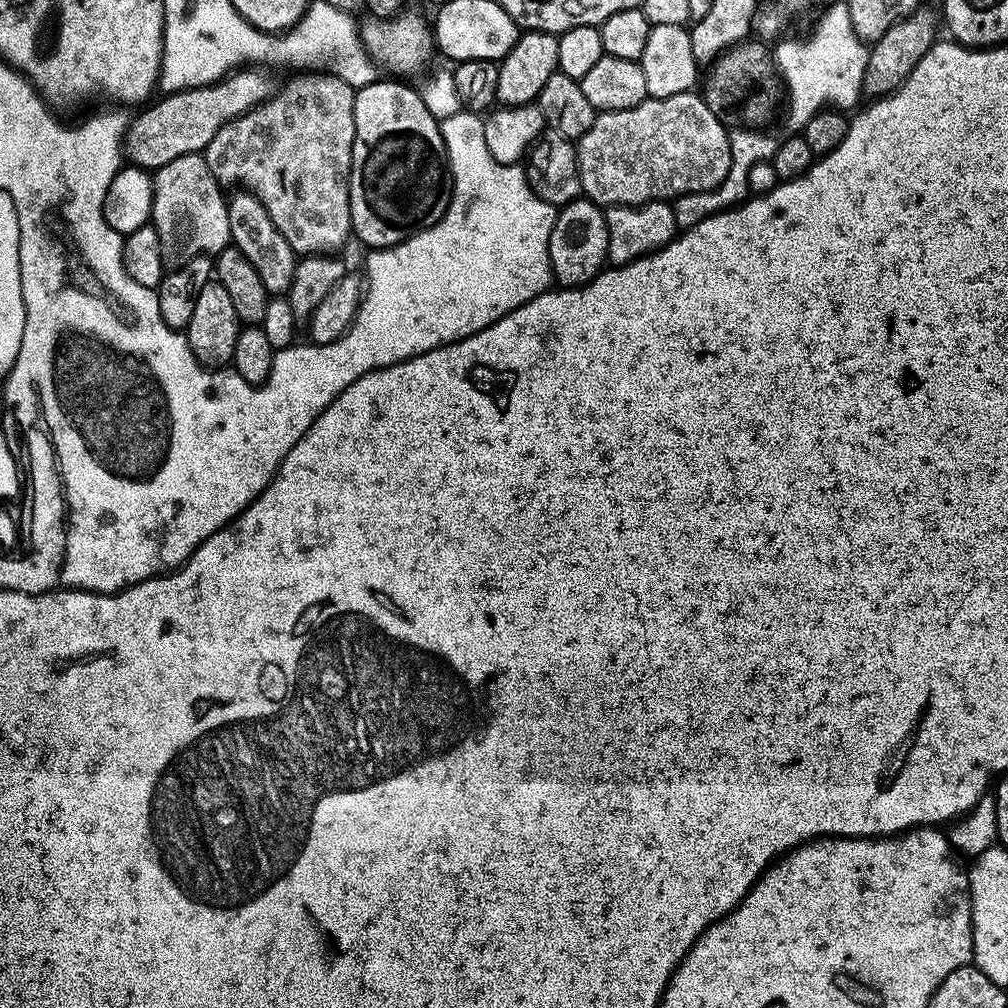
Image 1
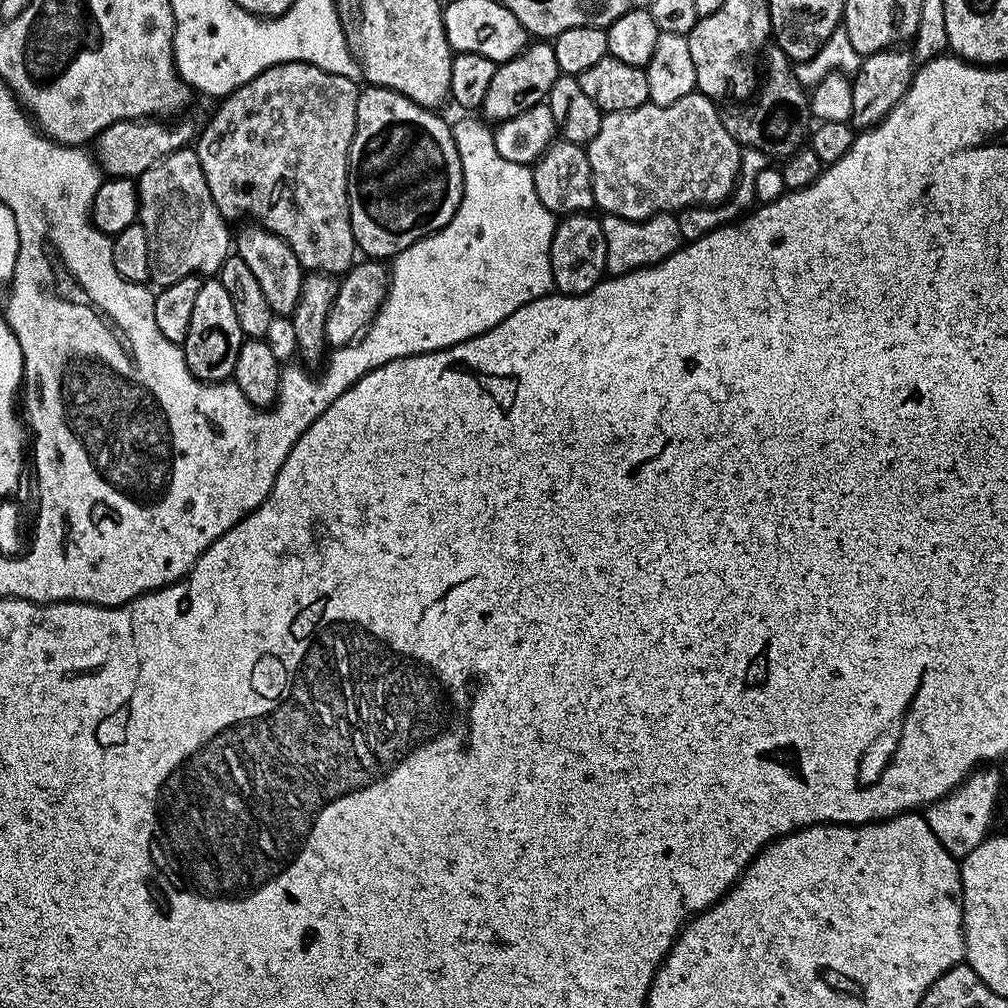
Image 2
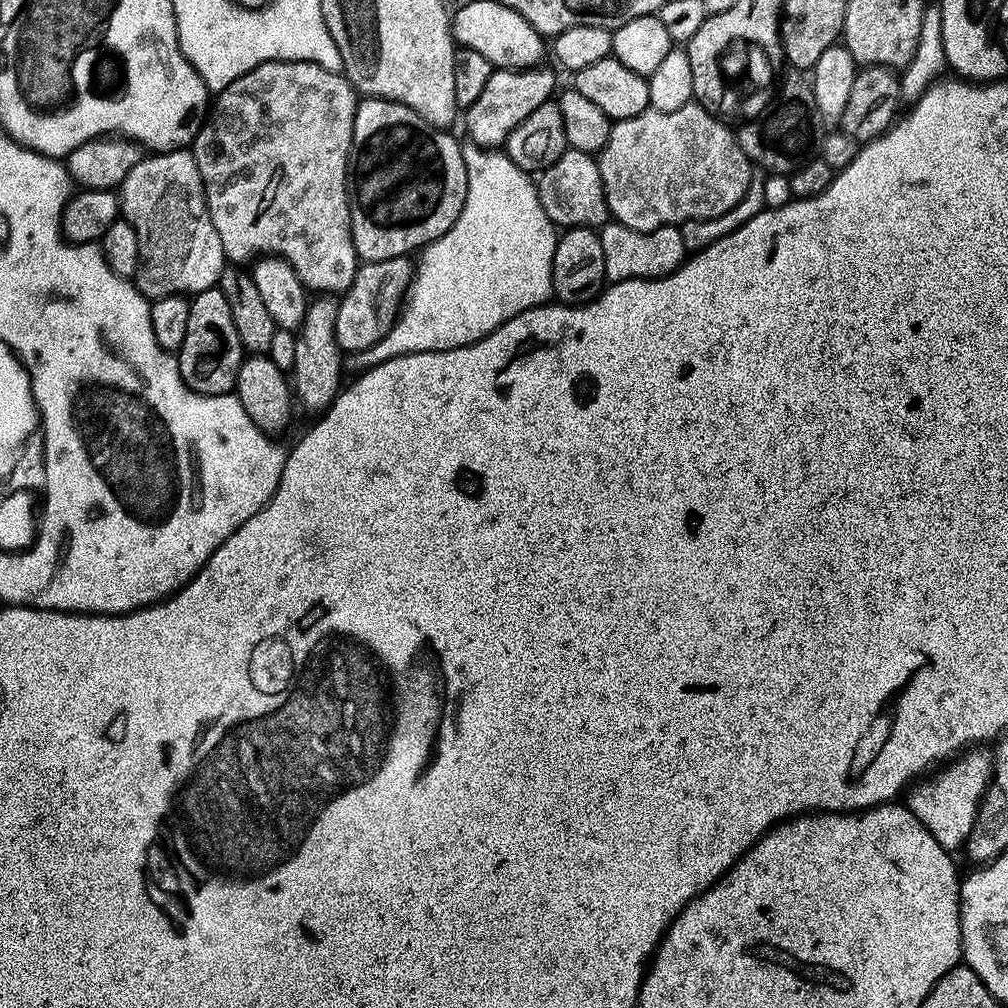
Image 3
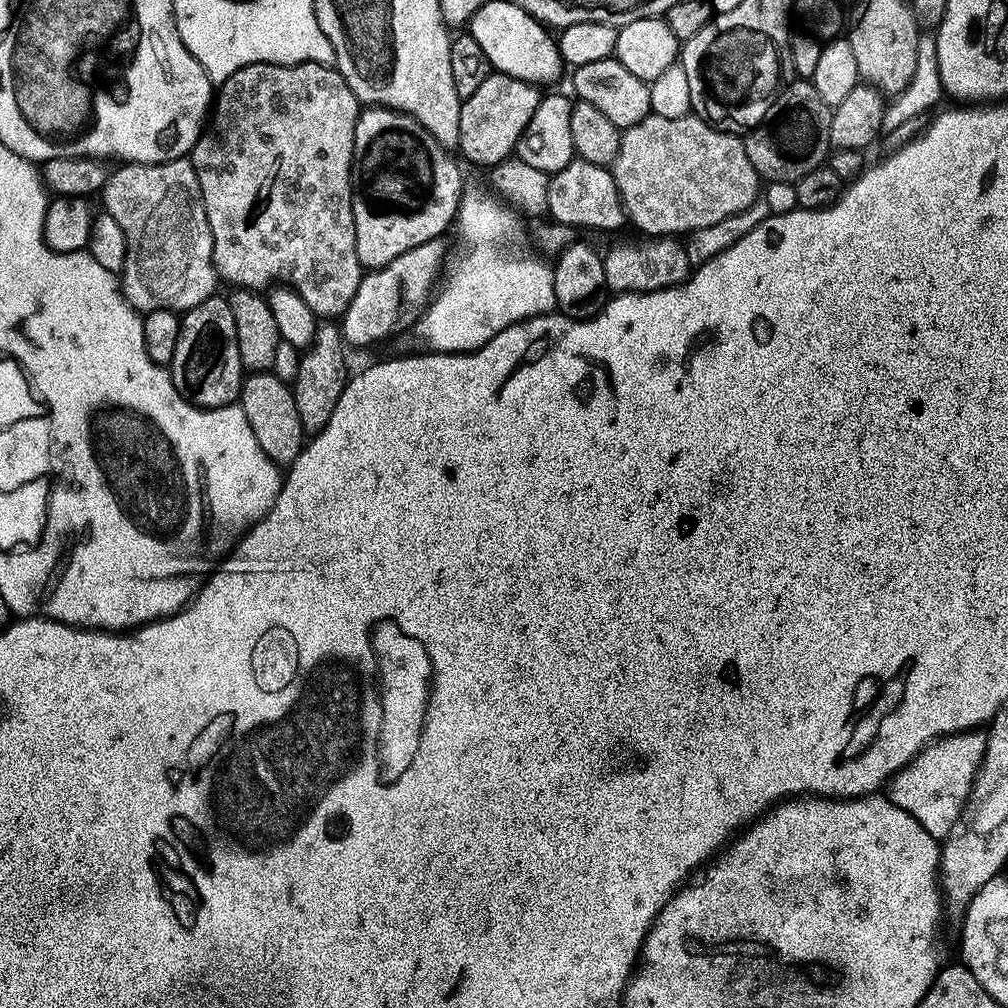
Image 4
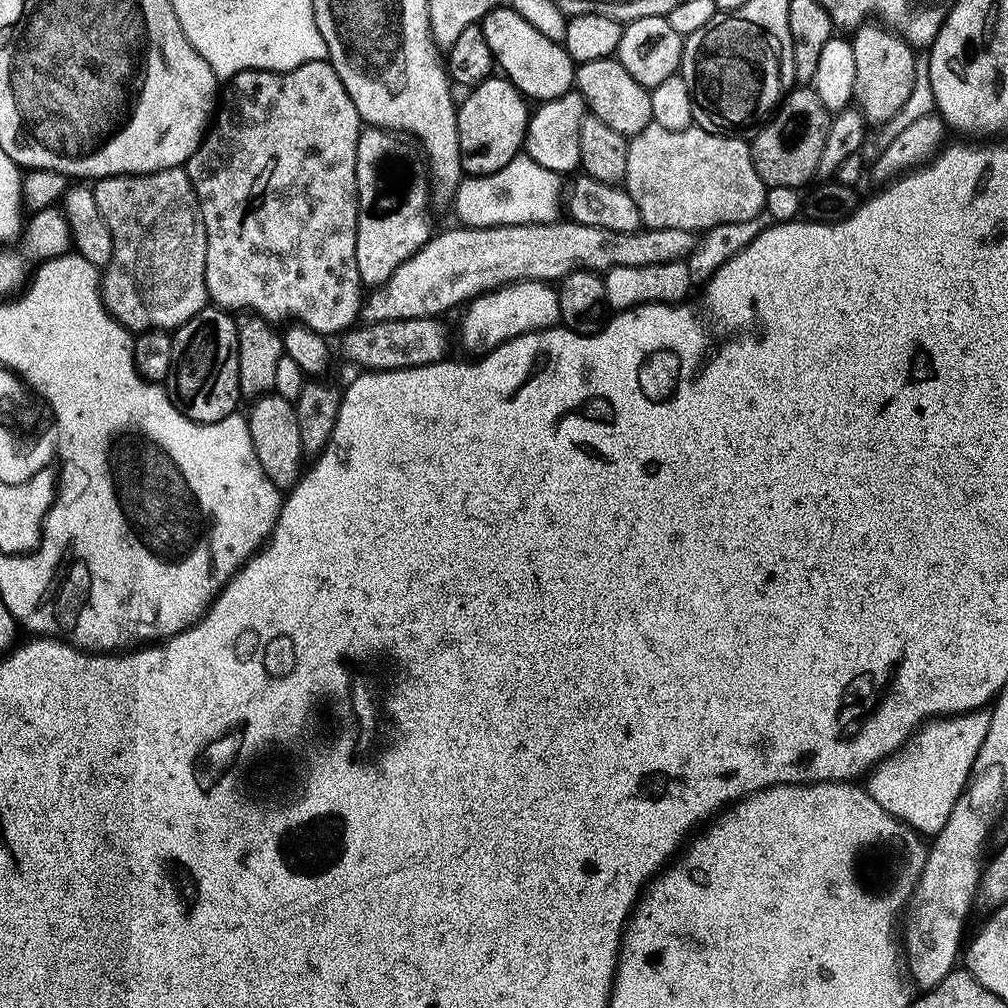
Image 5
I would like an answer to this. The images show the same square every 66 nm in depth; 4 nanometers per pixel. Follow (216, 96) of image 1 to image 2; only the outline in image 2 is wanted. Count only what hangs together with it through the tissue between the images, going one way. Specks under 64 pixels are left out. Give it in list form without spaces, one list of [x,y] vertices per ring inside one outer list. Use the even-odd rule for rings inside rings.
[[[145,118],[143,120],[119,120],[106,126],[94,138],[96,152],[94,159],[103,175],[117,180],[132,180],[138,178],[154,162],[162,162],[170,153],[180,148],[189,147],[198,135],[197,125],[188,120],[180,120],[177,124],[164,124],[160,118]]]

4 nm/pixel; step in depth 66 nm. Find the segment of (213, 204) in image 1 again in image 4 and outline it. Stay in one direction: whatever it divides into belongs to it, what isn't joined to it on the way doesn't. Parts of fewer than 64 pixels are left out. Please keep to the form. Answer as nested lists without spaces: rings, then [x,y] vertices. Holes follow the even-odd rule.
[[[191,159],[167,160],[161,164],[124,162],[115,168],[102,189],[103,211],[110,218],[114,218],[118,226],[122,226],[122,234],[126,238],[126,262],[118,279],[120,290],[130,306],[141,314],[156,310],[185,314],[217,295],[218,277],[212,257],[214,238],[210,234],[210,222],[206,218],[206,206],[202,202],[202,190],[198,186],[198,174],[194,174]]]

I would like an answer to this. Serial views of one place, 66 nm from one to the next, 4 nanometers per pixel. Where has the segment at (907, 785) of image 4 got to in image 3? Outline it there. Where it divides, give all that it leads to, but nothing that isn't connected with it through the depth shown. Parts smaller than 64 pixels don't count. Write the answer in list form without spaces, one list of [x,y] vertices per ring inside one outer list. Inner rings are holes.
[[[984,748],[967,749],[945,765],[940,774],[930,780],[919,781],[907,793],[906,806],[950,853],[955,853],[959,846],[961,849],[967,843],[979,802],[991,785],[995,761],[993,755],[986,751]]]

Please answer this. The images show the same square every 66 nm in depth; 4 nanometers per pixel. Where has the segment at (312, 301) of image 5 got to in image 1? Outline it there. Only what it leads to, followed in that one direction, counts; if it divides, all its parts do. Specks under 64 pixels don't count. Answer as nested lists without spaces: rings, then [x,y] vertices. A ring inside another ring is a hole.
[[[324,74],[324,76],[308,76],[305,80],[292,80],[288,85],[285,86],[284,89],[277,91],[275,94],[268,97],[267,100],[264,100],[258,106],[254,106],[249,112],[246,114],[242,114],[238,118],[234,118],[230,122],[226,122],[226,126],[222,126],[216,134],[214,134],[214,138],[210,138],[210,142],[207,146],[204,147],[203,157],[206,162],[206,166],[210,166],[210,174],[214,176],[217,183],[221,186],[227,186],[227,184],[236,184],[232,186],[239,186],[241,189],[252,192],[256,195],[258,199],[262,202],[262,206],[266,206],[266,210],[270,214],[270,218],[274,222],[274,226],[278,226],[278,230],[282,234],[282,238],[286,238],[286,242],[290,242],[290,246],[292,247],[293,252],[299,254],[300,256],[318,256],[321,254],[336,254],[341,250],[340,247],[343,246],[344,243],[347,242],[348,236],[350,240],[350,233],[352,232],[352,219],[350,218],[350,190],[348,189],[348,179],[350,178],[350,170],[352,169],[352,147],[354,146],[354,98],[356,97],[356,89],[347,85],[346,82],[339,79],[339,77]]]

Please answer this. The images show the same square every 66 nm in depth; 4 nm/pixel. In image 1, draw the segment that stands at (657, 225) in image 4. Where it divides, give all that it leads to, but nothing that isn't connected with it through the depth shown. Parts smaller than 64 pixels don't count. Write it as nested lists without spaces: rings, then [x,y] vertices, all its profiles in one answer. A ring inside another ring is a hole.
[[[693,90],[670,94],[670,98],[649,98],[630,110],[599,113],[594,126],[575,141],[581,193],[601,206],[631,206],[651,200],[672,202],[675,196],[684,196],[687,192],[710,194],[719,188],[732,169],[730,132],[701,100],[701,93]]]

